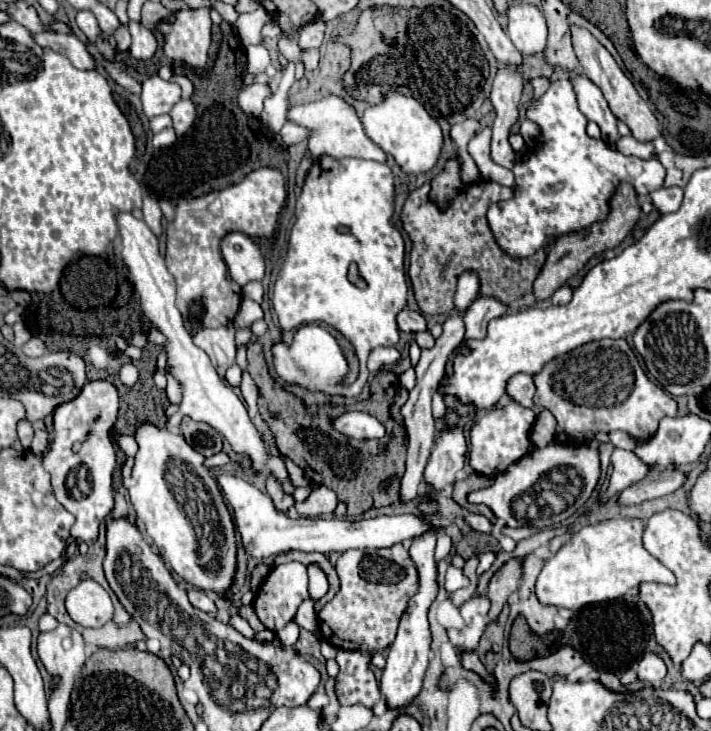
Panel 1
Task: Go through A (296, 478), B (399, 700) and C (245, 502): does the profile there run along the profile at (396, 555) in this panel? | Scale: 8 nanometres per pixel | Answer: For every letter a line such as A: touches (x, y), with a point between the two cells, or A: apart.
A: apart
B: touches (409, 599)
C: touches (372, 547)

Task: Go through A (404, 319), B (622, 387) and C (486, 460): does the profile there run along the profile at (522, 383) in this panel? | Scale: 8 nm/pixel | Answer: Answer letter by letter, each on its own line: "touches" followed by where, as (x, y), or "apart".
A: apart
B: touches (534, 391)
C: touches (520, 403)

